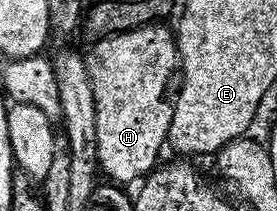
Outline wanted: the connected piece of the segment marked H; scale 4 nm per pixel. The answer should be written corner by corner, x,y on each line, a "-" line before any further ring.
165,23
148,25
139,31
120,33
106,41
96,42
87,53
91,87
95,93
97,108
97,160
102,174
105,173
110,182
121,187
129,187
132,181
140,182
148,178
158,168
157,156
161,148
166,148
171,123
173,122
174,106
165,102
169,93
169,80
179,69
179,50
174,30

